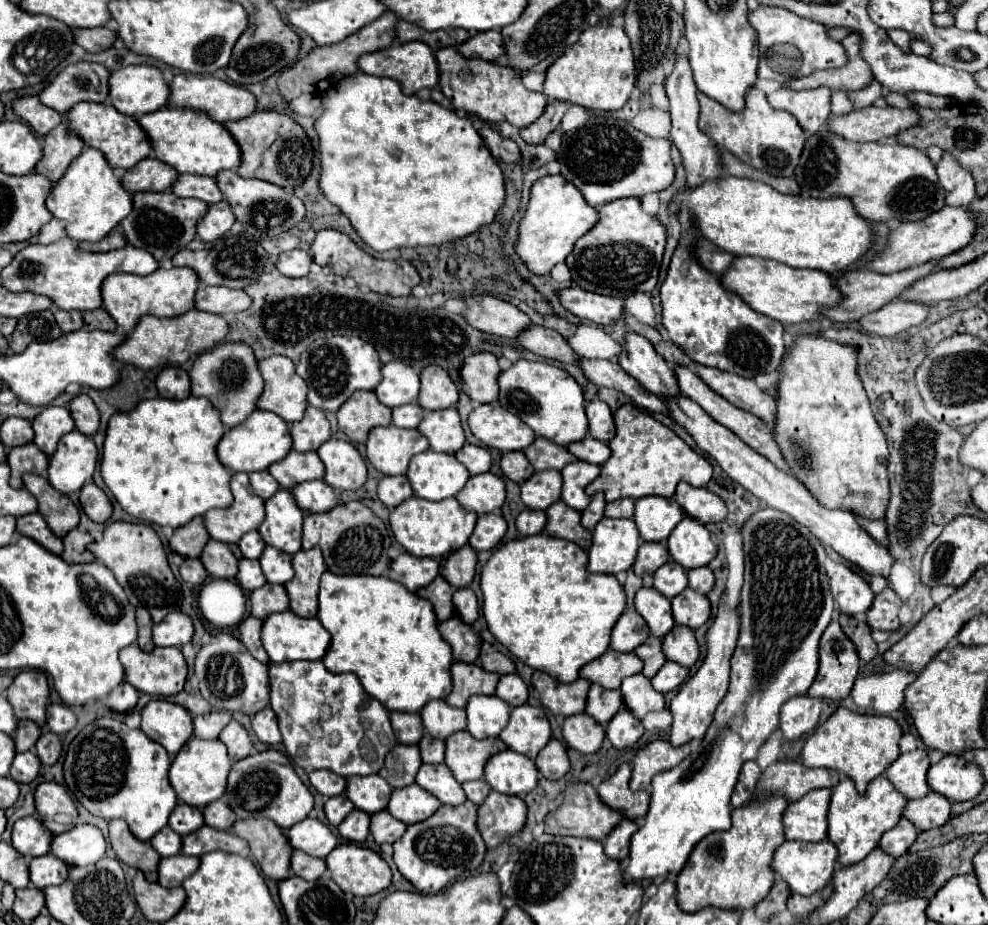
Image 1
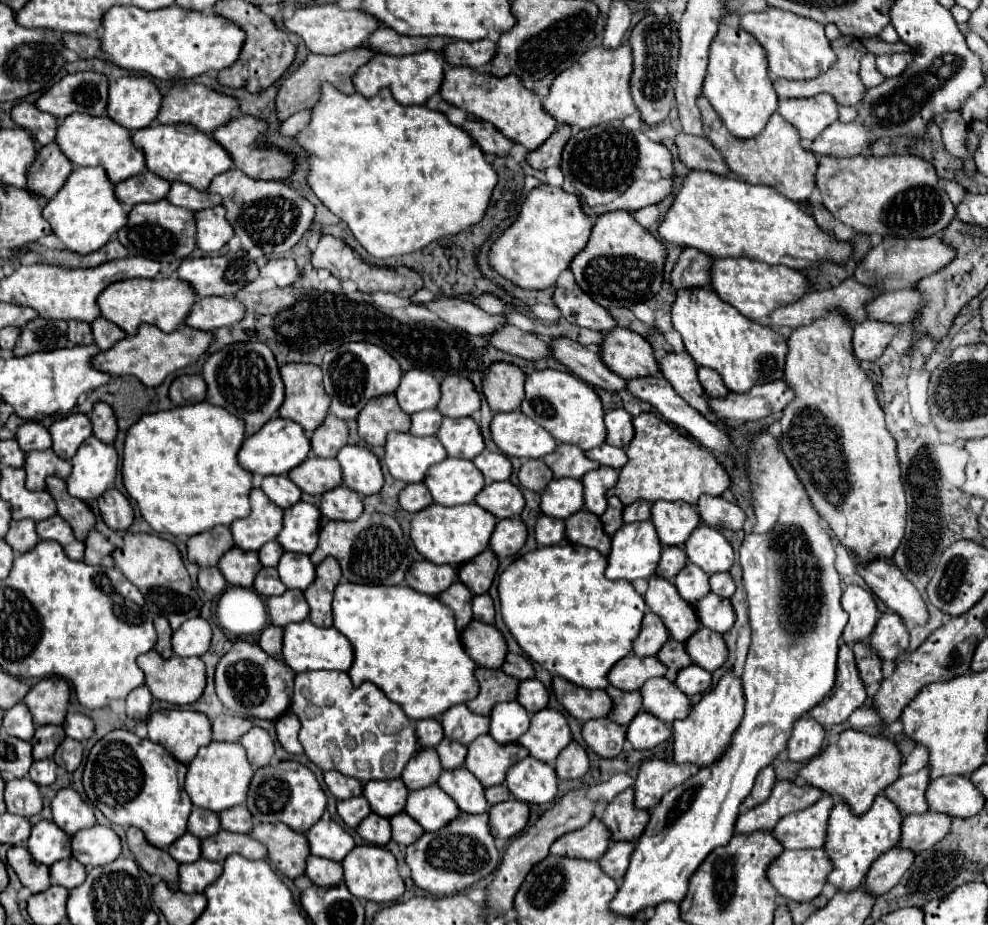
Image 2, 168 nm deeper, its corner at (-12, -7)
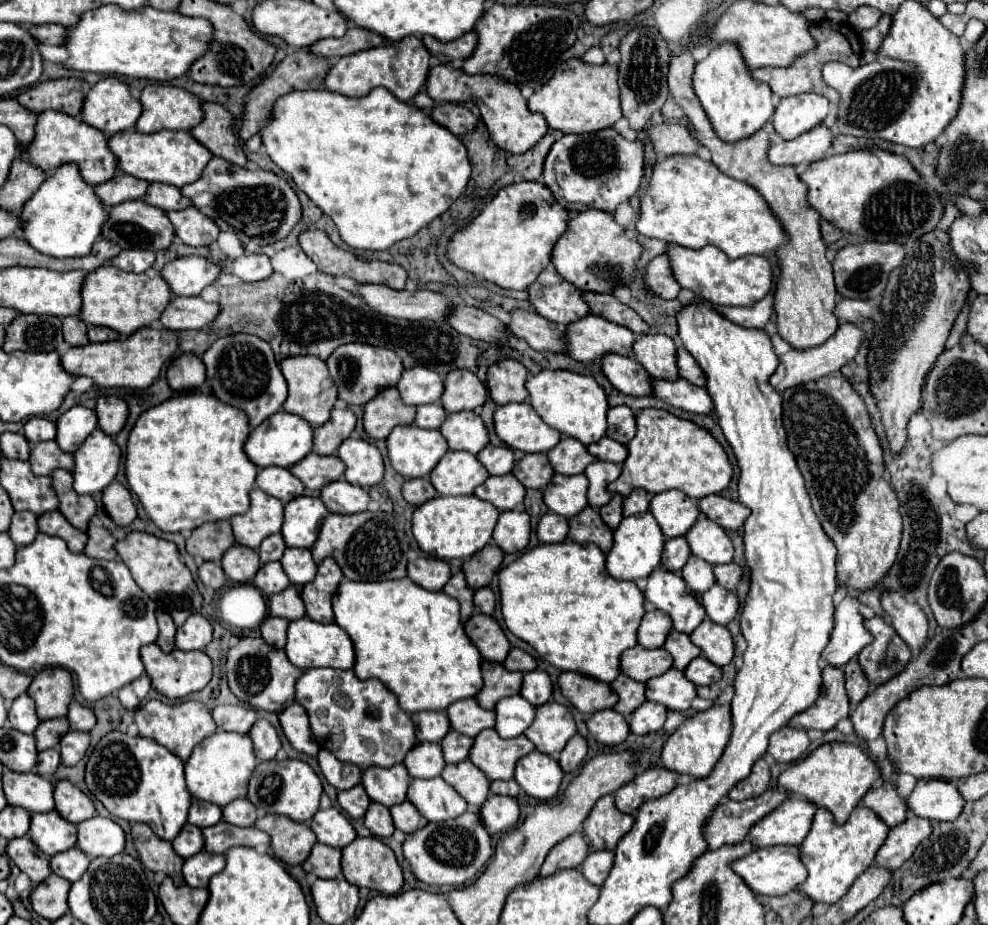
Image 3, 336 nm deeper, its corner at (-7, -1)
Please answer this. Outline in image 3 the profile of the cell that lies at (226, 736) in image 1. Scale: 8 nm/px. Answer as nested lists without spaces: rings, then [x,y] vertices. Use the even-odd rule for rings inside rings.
[[[259,719],[255,723],[255,727],[251,727],[249,737],[253,741],[255,747],[255,755],[259,761],[267,761],[267,759],[275,759],[277,751],[281,749],[281,741],[277,735],[277,729],[267,721],[267,719]]]

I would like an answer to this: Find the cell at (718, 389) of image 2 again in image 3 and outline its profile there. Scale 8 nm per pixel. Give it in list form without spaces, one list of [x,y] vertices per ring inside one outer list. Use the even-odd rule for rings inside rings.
[[[683,345],[677,347],[677,369],[681,379],[687,379],[689,383],[695,383],[695,385],[705,385],[705,375],[701,367],[695,363],[695,359],[691,359],[691,355]]]

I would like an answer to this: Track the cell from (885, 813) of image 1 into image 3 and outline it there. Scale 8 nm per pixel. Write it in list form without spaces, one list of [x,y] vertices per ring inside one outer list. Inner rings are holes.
[[[857,805],[843,825],[835,825],[827,811],[817,809],[811,831],[799,845],[799,859],[809,875],[797,889],[813,903],[831,905],[839,901],[849,891],[853,881],[873,863],[875,851],[879,851],[887,833],[889,827],[879,823],[879,819],[875,819],[875,815],[871,815],[871,811],[863,805]]]

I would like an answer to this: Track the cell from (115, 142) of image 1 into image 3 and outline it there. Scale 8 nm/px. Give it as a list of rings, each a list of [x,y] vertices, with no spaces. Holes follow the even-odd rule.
[[[43,111],[37,117],[35,139],[21,153],[21,159],[27,159],[27,163],[33,163],[35,167],[47,173],[71,161],[79,167],[81,177],[87,179],[91,187],[101,185],[115,175],[115,155],[107,151],[107,135],[103,135],[101,131],[95,131],[93,127],[87,127],[87,123],[75,117],[59,115],[59,111]]]

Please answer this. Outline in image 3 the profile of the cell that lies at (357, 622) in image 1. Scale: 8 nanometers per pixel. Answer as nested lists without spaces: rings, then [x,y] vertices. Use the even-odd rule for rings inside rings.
[[[409,577],[375,583],[343,579],[333,599],[333,613],[335,623],[345,629],[355,645],[355,675],[359,679],[381,679],[397,695],[401,709],[407,713],[447,709],[451,703],[475,697],[481,691],[483,679],[479,649],[471,643],[463,629],[459,603],[443,591],[427,591],[417,583],[411,583]]]

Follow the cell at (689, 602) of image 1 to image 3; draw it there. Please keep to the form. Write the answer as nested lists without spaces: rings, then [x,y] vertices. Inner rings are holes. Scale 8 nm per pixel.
[[[721,585],[711,587],[703,593],[703,603],[707,609],[707,617],[719,625],[727,625],[735,619],[739,611],[739,599],[735,591],[729,591]]]

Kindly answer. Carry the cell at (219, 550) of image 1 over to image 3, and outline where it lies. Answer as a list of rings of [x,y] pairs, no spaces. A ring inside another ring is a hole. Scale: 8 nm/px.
[[[233,545],[221,559],[225,575],[235,583],[253,583],[255,573],[261,567],[259,553],[255,549]]]

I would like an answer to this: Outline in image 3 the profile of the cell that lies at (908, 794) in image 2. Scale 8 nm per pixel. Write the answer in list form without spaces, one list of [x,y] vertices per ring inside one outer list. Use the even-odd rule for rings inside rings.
[[[883,783],[875,789],[869,789],[861,803],[871,809],[887,827],[895,827],[907,819],[907,805],[899,797],[893,783]]]

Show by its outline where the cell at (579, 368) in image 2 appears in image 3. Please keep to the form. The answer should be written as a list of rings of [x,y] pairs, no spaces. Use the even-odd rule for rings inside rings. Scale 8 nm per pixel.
[[[513,309],[507,329],[511,331],[511,335],[527,341],[529,347],[537,351],[563,351],[563,343],[559,343],[559,335],[563,335],[563,331],[555,323],[543,319],[541,315],[535,315],[533,311]]]

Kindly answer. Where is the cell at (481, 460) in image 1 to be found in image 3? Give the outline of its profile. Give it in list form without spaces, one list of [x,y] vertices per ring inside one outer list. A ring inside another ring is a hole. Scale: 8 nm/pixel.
[[[487,445],[483,451],[479,451],[477,459],[485,465],[489,475],[507,475],[507,473],[511,473],[511,469],[515,465],[511,447]]]

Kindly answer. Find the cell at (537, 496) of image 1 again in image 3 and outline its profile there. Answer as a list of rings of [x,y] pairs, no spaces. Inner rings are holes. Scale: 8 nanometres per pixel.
[[[555,475],[551,483],[543,491],[545,505],[567,519],[573,515],[579,515],[589,503],[587,503],[587,477],[585,475]]]

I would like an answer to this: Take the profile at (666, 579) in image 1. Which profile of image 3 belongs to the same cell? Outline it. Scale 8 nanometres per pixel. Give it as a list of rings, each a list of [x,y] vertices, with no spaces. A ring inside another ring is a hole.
[[[691,555],[691,559],[687,561],[687,565],[681,569],[681,575],[687,581],[687,585],[693,591],[699,591],[699,593],[705,593],[711,585],[715,585],[713,565],[705,563],[697,555]]]

